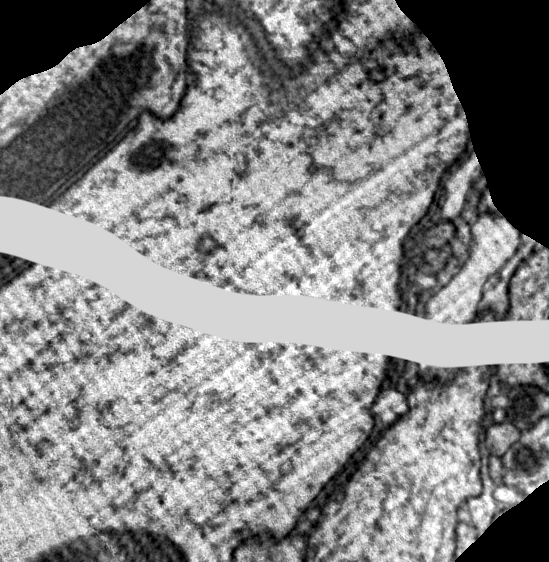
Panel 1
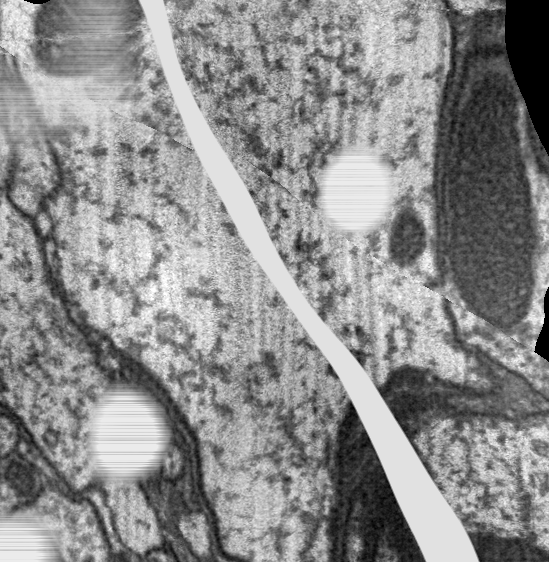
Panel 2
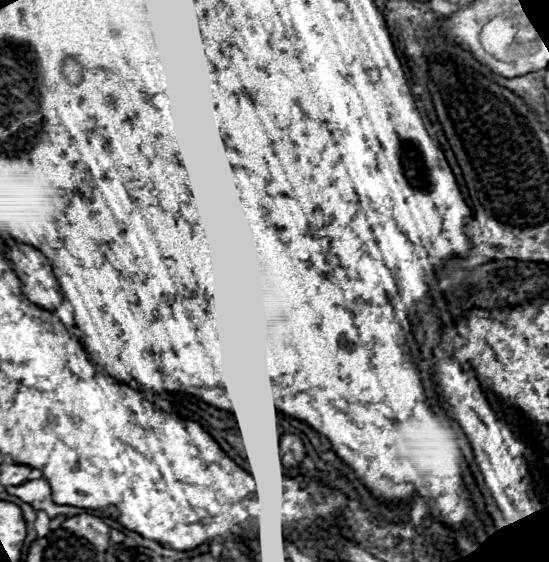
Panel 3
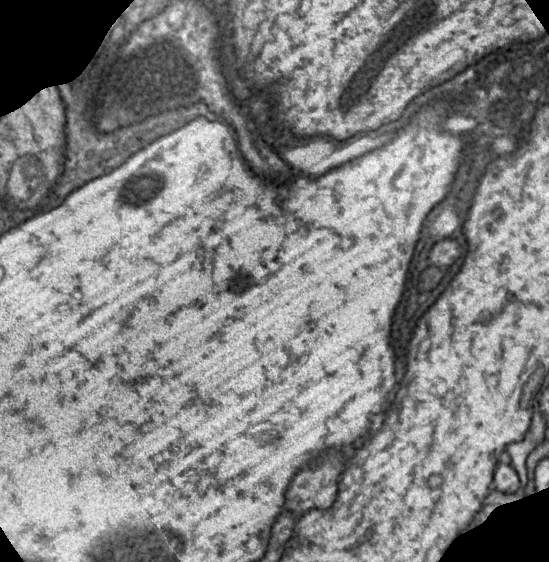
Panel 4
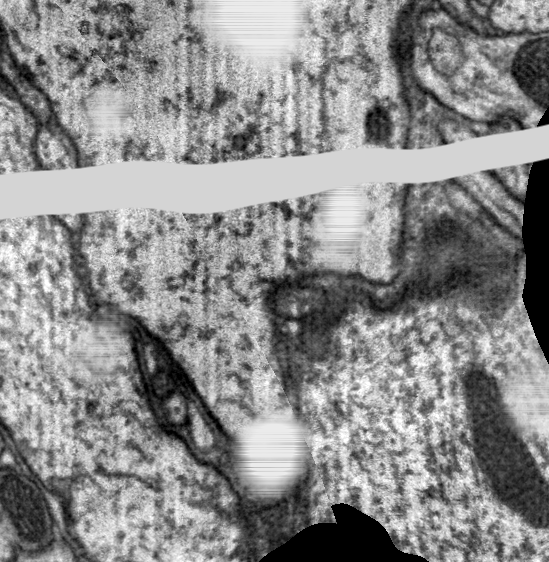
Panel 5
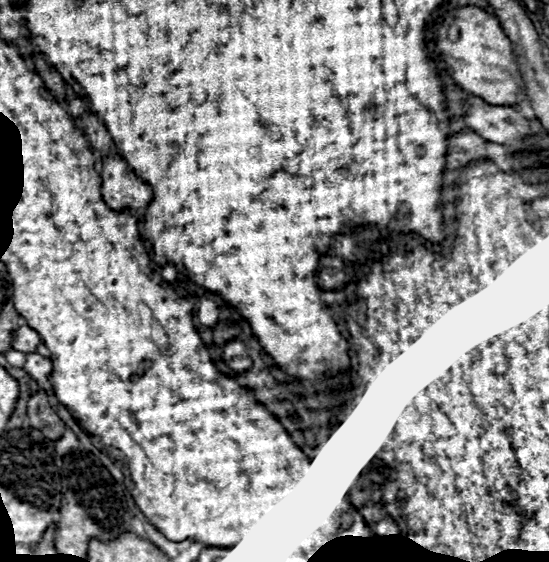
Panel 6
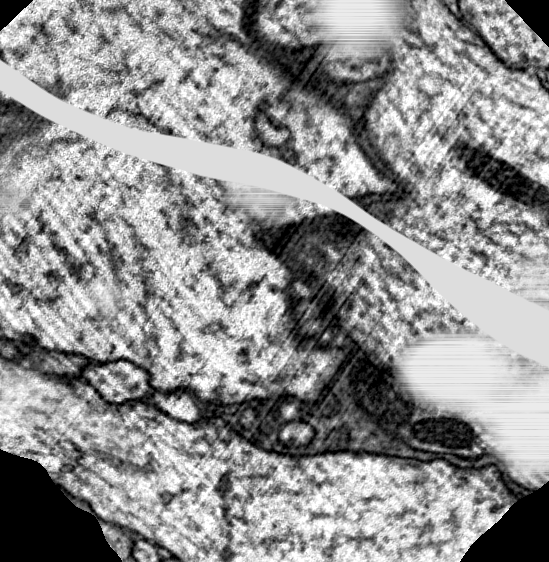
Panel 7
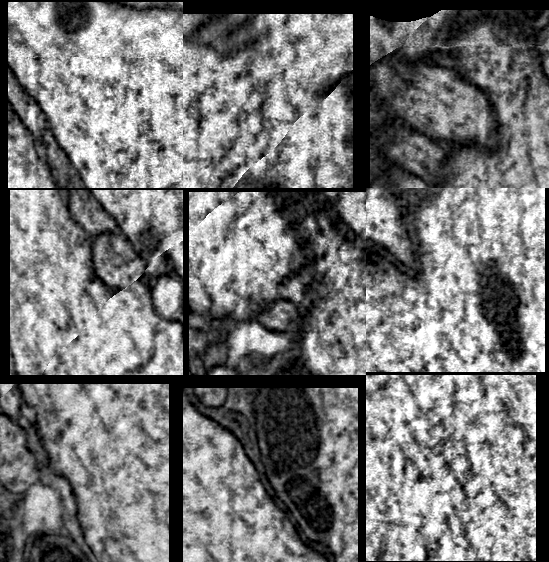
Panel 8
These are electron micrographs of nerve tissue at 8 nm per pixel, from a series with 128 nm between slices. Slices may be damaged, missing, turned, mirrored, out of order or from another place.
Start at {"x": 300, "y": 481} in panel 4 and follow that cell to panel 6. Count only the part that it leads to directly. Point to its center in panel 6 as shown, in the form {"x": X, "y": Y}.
{"x": 121, "y": 189}

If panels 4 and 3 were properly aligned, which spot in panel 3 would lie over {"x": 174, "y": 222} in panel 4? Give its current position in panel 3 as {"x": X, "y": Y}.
{"x": 367, "y": 175}

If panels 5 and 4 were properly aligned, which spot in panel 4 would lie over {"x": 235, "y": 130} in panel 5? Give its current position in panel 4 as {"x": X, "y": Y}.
{"x": 210, "y": 314}

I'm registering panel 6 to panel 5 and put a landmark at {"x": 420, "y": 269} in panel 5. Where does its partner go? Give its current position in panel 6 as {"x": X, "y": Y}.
{"x": 476, "y": 237}

